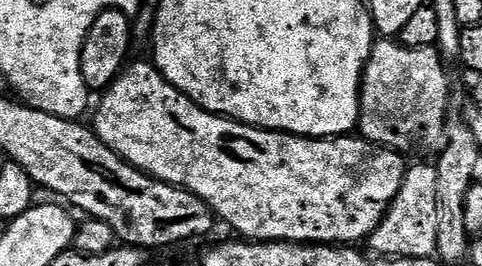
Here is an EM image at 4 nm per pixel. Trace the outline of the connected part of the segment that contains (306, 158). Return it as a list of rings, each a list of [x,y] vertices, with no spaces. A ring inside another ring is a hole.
[[[129,63],[124,71],[116,77],[113,84],[108,85],[100,105],[96,108],[96,124],[94,131],[97,138],[114,154],[118,154],[126,162],[133,164],[138,170],[142,170],[148,176],[161,180],[167,184],[173,184],[179,188],[185,188],[190,194],[202,198],[211,206],[213,213],[220,216],[236,232],[241,232],[243,239],[248,242],[303,242],[317,246],[352,246],[360,240],[367,241],[368,237],[382,222],[382,218],[388,213],[388,207],[394,202],[398,190],[402,190],[402,182],[406,171],[405,157],[392,148],[381,148],[379,144],[372,144],[369,140],[356,134],[346,136],[334,136],[326,140],[311,140],[308,136],[291,136],[289,132],[274,132],[270,128],[251,128],[248,124],[242,124],[238,120],[230,120],[226,116],[215,116],[204,108],[199,108],[189,96],[183,96],[165,76],[156,69],[155,63],[148,64]]]

